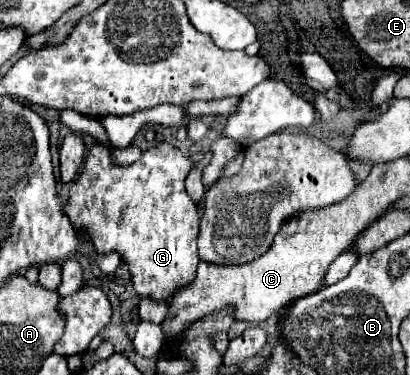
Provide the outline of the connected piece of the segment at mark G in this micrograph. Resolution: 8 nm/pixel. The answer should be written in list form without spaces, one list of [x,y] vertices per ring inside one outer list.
[[[160,142],[156,147],[142,153],[136,163],[128,167],[120,167],[112,161],[108,147],[102,143],[94,143],[84,159],[84,167],[78,179],[70,187],[70,197],[64,205],[64,215],[72,221],[72,225],[84,233],[88,233],[98,253],[118,253],[122,261],[126,261],[132,283],[138,287],[140,297],[150,297],[154,301],[166,301],[178,289],[190,285],[196,279],[198,257],[198,231],[200,231],[200,215],[198,205],[188,197],[184,189],[184,179],[192,171],[194,163],[174,146]]]

